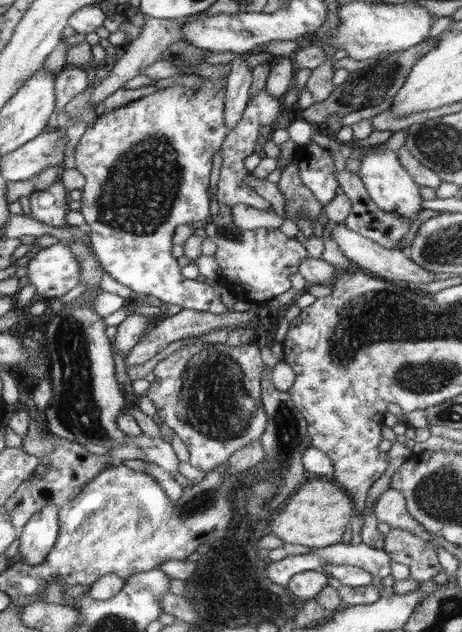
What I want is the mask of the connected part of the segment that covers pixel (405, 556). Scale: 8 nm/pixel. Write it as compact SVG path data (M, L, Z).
M391 529L382 549L391 560L409 566L410 577L425 587L432 586L433 577L442 570L434 543L421 540L409 531Z

